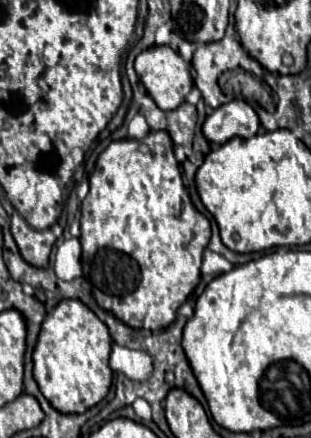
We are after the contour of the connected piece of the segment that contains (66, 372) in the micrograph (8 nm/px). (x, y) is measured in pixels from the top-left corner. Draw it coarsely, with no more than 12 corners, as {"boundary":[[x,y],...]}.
{"boundary":[[63,299],[41,325],[33,379],[59,413],[113,381],[107,325]]}

